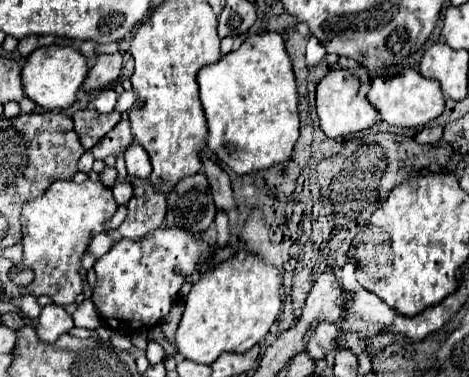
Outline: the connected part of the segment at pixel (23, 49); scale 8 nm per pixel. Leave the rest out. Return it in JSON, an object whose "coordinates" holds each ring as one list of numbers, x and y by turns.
{"coordinates":[[26,36,20,40,18,44,18,52,22,58,26,58,30,52,34,52,36,48,42,48,42,46,50,46,56,42,56,36]]}

